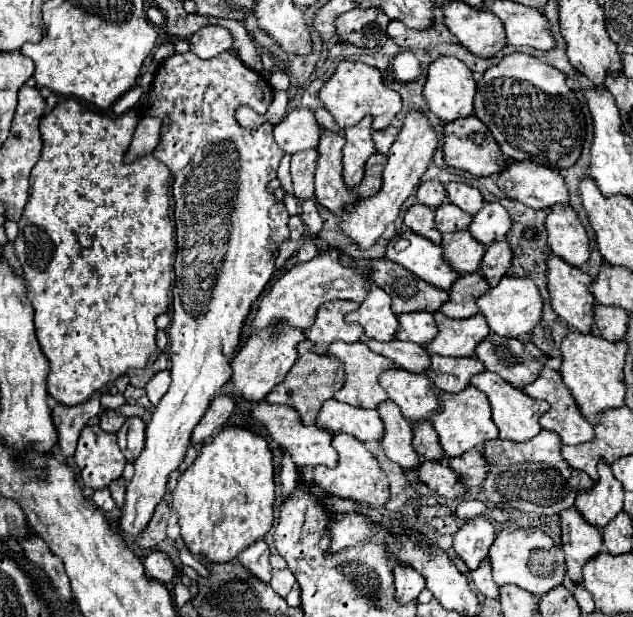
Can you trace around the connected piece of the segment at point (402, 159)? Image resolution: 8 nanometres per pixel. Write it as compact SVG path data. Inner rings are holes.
M410 111L410 115L406 115L406 119L404 119L400 135L396 137L396 141L390 147L388 163L386 163L386 169L382 171L382 189L374 197L360 199L354 205L350 205L346 209L346 215L338 223L338 229L346 237L350 237L358 245L358 249L364 251L364 249L372 247L382 237L388 223L392 223L398 217L402 203L410 197L412 189L420 183L422 173L430 165L436 145L438 145L438 137L432 131L426 117L420 111Z

